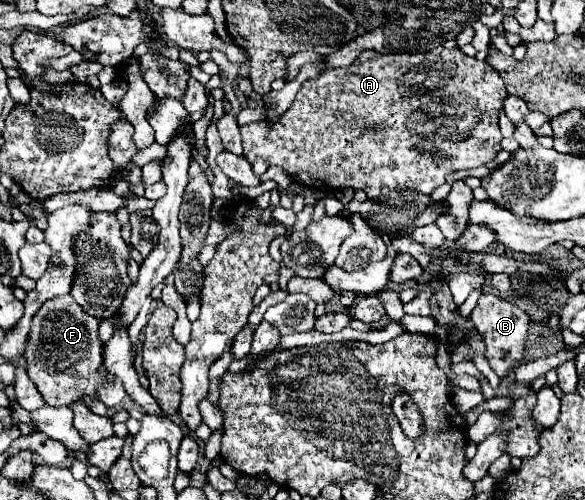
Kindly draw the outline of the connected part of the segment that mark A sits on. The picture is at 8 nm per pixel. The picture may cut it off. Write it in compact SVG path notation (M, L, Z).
M437 46L429 52L421 52L421 54L379 54L375 50L365 50L361 52L361 56L345 68L331 68L325 62L325 56L321 54L293 54L289 58L289 70L287 70L287 80L295 80L299 74L299 66L305 64L313 64L319 68L319 76L317 78L309 78L303 82L301 90L297 92L297 98L293 100L293 104L279 116L277 122L269 122L267 118L259 120L259 122L251 122L247 126L241 126L241 138L243 138L243 156L249 158L249 162L253 164L253 170L257 176L261 176L269 166L279 164L287 176L295 182L309 182L311 190L323 190L323 192L333 192L333 190L341 190L341 188L353 188L353 190L363 190L367 194L369 200L373 198L385 198L395 190L417 190L423 194L433 194L435 188L439 188L441 184L447 182L447 176L451 176L453 172L459 170L471 170L477 166L485 166L491 160L495 160L495 156L501 152L501 128L499 128L499 114L503 112L503 102L507 98L507 90L505 84L501 82L499 72L489 66L489 62L481 62L477 58L465 56L461 52L461 48L443 48Z

